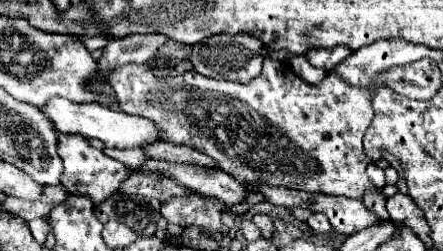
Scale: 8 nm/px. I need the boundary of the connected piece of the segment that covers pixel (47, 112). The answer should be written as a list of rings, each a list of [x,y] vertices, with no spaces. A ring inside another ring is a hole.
[[[52,97],[52,101],[48,101],[48,105],[44,105],[44,109],[40,109],[44,113],[44,117],[48,117],[48,121],[52,121],[54,129],[58,133],[78,133],[84,135],[88,139],[96,137],[100,141],[106,143],[106,147],[142,147],[146,143],[154,143],[156,137],[156,127],[152,125],[152,121],[144,119],[144,117],[134,117],[128,113],[122,113],[120,109],[108,109],[102,107],[98,103],[92,105],[76,105],[68,99],[60,99],[60,97]]]

